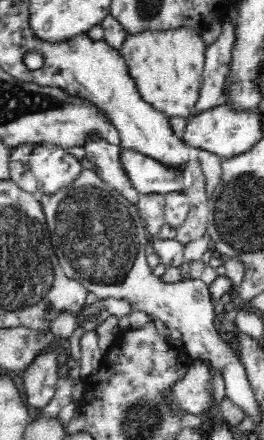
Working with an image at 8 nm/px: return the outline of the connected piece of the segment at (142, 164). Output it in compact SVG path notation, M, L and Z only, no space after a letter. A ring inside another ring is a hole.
M134 149L121 150L121 163L135 189L141 193L169 194L187 190L187 164L167 165Z

